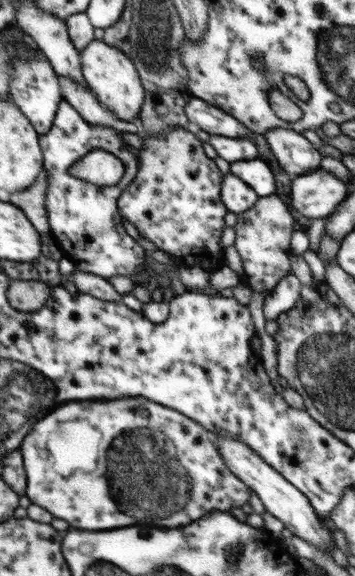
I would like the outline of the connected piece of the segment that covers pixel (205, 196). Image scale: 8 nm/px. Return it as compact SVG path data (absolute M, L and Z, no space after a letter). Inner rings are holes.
M172 128L164 137L148 137L140 131L144 149L136 152L138 171L136 177L124 188L117 201L120 215L133 223L140 236L146 237L159 249L174 258L175 265L200 267L211 273L227 265L220 237L226 225L224 216L229 211L221 200L223 173L214 160L205 155L203 144L196 139L194 130Z

